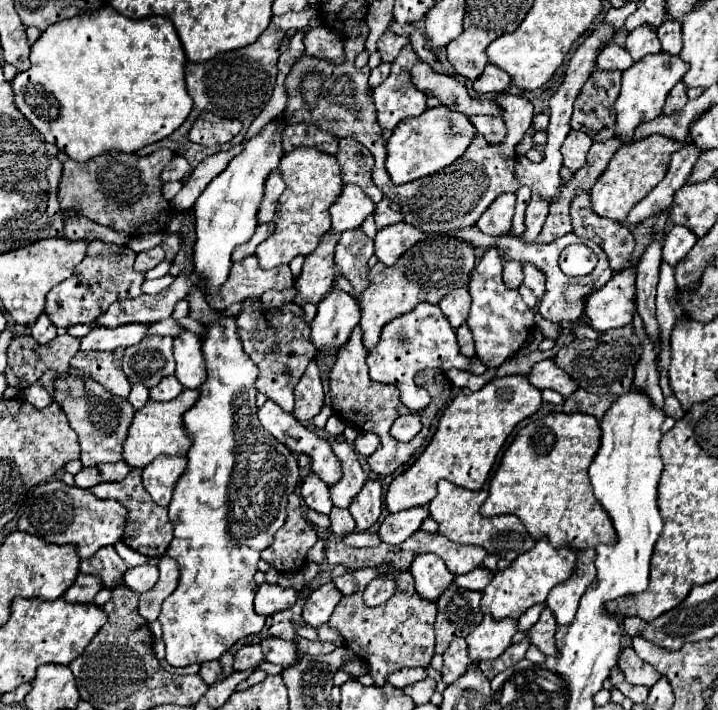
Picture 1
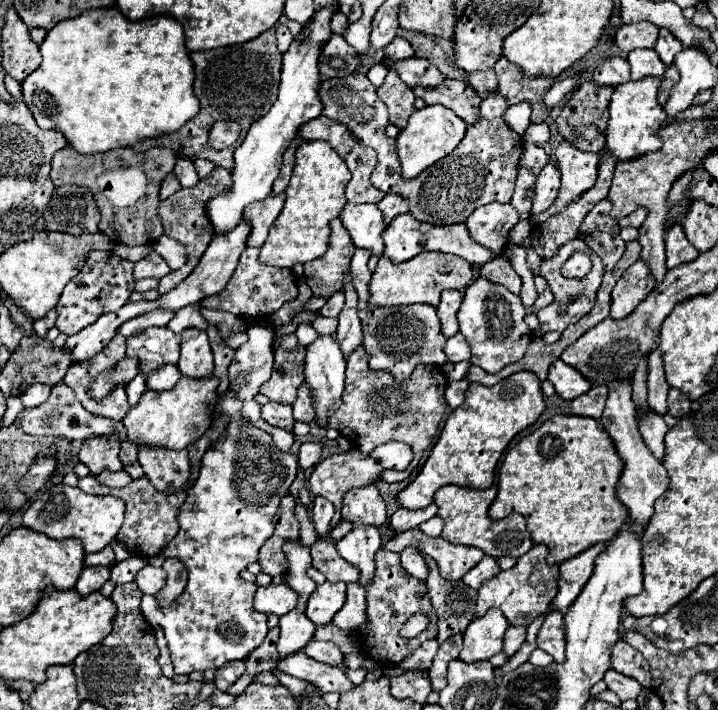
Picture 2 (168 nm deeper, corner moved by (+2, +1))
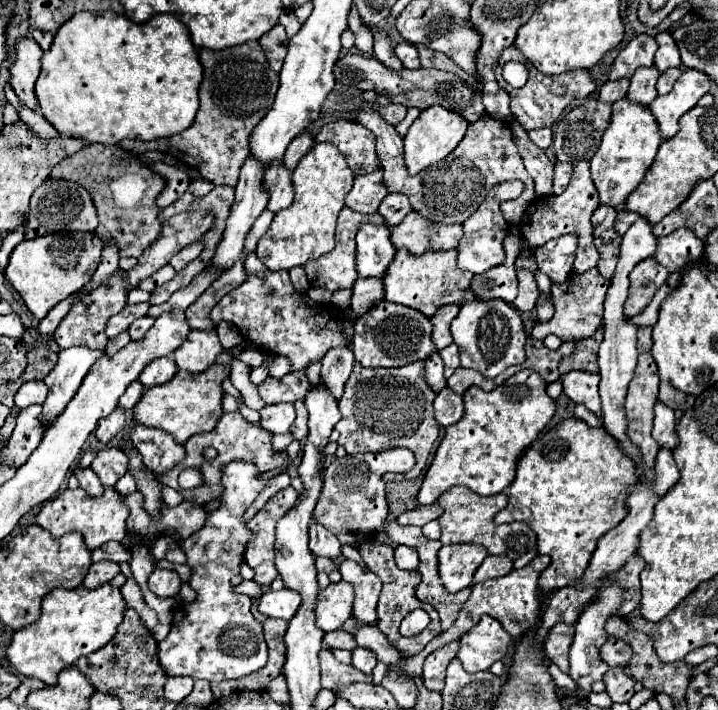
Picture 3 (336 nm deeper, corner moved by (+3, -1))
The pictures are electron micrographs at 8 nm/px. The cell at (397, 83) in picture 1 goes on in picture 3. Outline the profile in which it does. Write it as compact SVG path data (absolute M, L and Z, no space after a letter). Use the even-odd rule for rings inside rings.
M389 104L389 106L377 106L377 110L381 110L381 116L391 122L393 126L397 126L405 114L407 114L407 108L403 104Z

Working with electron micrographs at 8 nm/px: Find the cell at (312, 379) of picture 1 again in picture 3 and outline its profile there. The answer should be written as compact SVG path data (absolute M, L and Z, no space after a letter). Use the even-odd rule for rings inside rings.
M297 400L295 408L297 408L297 418L295 418L293 426L291 426L291 434L297 440L303 440L307 436L307 408L305 408L303 400Z

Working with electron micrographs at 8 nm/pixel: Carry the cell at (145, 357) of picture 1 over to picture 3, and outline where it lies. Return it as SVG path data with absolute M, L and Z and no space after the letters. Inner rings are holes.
M143 316L143 318L139 318L139 320L135 320L131 326L129 326L129 336L131 336L131 340L133 342L139 342L141 338L145 338L145 334L147 334L147 330L153 326L153 318L149 318L149 316Z

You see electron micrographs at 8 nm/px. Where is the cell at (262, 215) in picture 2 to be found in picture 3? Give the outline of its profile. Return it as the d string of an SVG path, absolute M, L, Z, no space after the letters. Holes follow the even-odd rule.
M273 162L269 170L265 170L265 188L269 194L267 210L277 214L279 210L287 208L293 200L293 186L291 186L291 172L285 170L283 162Z

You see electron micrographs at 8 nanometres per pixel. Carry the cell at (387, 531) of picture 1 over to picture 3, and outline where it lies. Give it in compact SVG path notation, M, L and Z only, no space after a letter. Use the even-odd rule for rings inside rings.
M431 504L431 506L419 506L415 510L409 510L409 512L403 512L397 522L401 526L407 526L407 524L413 524L413 526L425 526L427 522L439 518L443 514L441 506L439 504Z

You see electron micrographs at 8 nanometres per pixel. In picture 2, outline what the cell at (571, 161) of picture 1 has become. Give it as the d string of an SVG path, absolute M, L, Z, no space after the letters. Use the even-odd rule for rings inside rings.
M562 142L558 146L556 162L562 172L560 194L546 212L530 218L530 222L534 226L544 224L546 220L558 216L566 206L570 206L574 200L578 200L582 196L582 192L590 190L598 178L598 154L582 152L568 142Z

